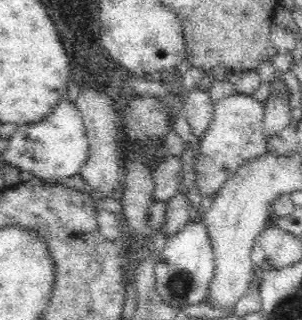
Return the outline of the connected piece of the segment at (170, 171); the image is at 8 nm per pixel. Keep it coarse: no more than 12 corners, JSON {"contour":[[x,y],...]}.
{"contour":[[170,154],[155,168],[155,201],[178,196],[180,157]]}

